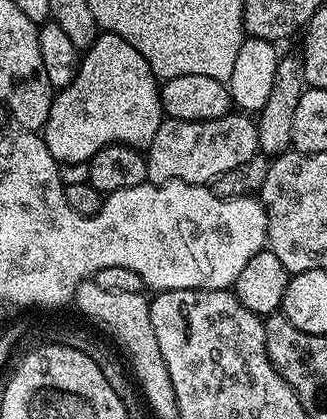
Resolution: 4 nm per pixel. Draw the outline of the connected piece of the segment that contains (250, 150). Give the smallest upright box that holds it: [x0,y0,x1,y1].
[145,113,260,185]

